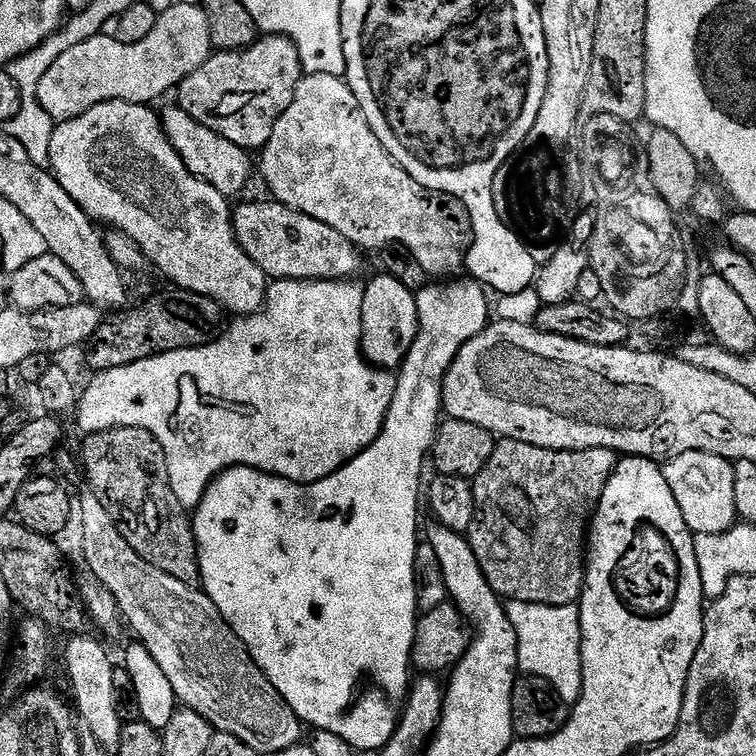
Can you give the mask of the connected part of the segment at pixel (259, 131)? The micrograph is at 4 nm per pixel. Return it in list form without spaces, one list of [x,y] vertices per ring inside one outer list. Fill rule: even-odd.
[[[261,35],[248,48],[241,52],[221,52],[208,57],[208,61],[194,74],[190,74],[180,83],[178,89],[178,107],[186,110],[194,122],[202,122],[210,130],[222,134],[222,138],[230,138],[234,146],[245,150],[262,150],[266,142],[270,142],[270,134],[274,134],[274,126],[282,114],[294,102],[294,90],[300,85],[302,77],[305,75],[304,67],[300,64],[300,55],[290,42],[288,36]]]

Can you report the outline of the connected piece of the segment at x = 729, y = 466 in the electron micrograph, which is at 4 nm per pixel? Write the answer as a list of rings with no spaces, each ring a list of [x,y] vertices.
[[[687,452],[672,457],[663,465],[666,482],[670,482],[670,491],[678,501],[682,510],[682,518],[686,518],[686,526],[696,536],[702,534],[722,534],[726,530],[735,528],[738,523],[736,506],[734,504],[734,464],[733,461],[722,458],[718,454],[709,452]]]

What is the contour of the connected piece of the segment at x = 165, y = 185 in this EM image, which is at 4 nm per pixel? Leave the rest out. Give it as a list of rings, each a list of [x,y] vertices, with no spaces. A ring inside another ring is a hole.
[[[107,100],[86,110],[86,114],[78,114],[78,118],[59,121],[50,138],[52,175],[93,221],[109,224],[109,229],[129,236],[140,247],[149,265],[169,280],[169,285],[214,298],[225,313],[237,317],[256,315],[268,296],[270,277],[237,242],[229,197],[214,190],[210,182],[190,174],[178,150],[170,146],[161,117],[157,113],[155,116],[152,110],[146,104]]]

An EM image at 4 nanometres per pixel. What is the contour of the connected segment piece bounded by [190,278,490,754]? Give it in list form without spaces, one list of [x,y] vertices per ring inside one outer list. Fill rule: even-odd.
[[[448,278],[443,282],[430,282],[416,293],[418,306],[418,334],[414,338],[414,346],[410,346],[404,353],[404,365],[400,372],[395,373],[396,389],[394,402],[390,402],[390,410],[384,419],[384,430],[370,447],[364,448],[351,462],[342,466],[334,474],[322,478],[313,484],[299,484],[290,482],[281,476],[271,476],[257,468],[238,466],[228,468],[218,474],[210,482],[202,502],[191,513],[190,519],[198,562],[200,563],[200,584],[202,591],[218,606],[222,618],[238,634],[243,642],[244,649],[250,658],[266,674],[268,681],[282,694],[282,698],[294,710],[301,725],[312,730],[330,730],[330,734],[338,734],[357,753],[379,753],[381,748],[390,742],[396,733],[396,724],[400,721],[400,713],[404,701],[410,691],[410,665],[412,662],[412,643],[414,630],[418,619],[416,595],[414,594],[414,554],[418,537],[416,537],[416,523],[420,520],[422,512],[422,484],[420,488],[420,475],[424,472],[424,460],[429,459],[432,444],[436,441],[436,429],[442,423],[442,409],[444,406],[444,375],[450,370],[458,350],[470,338],[482,334],[490,323],[489,293],[483,284],[471,278]]]

